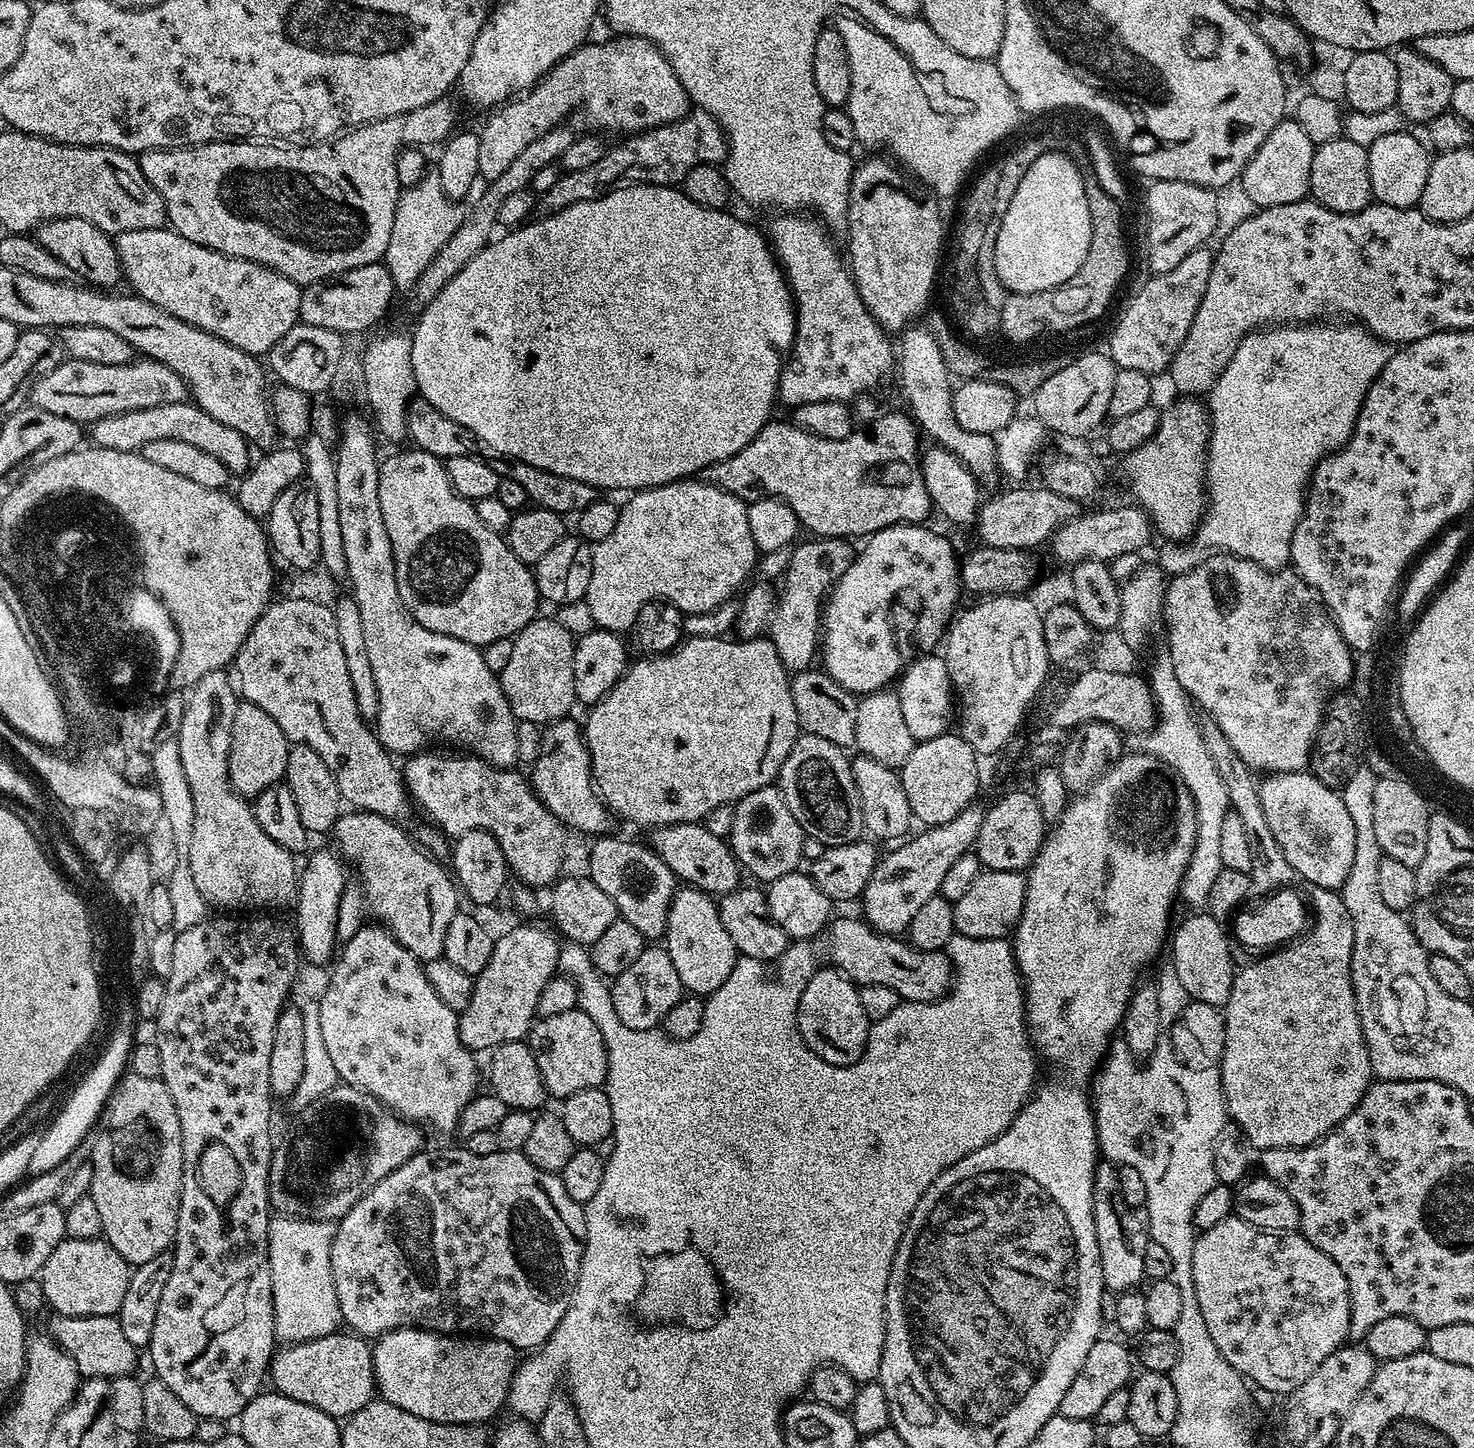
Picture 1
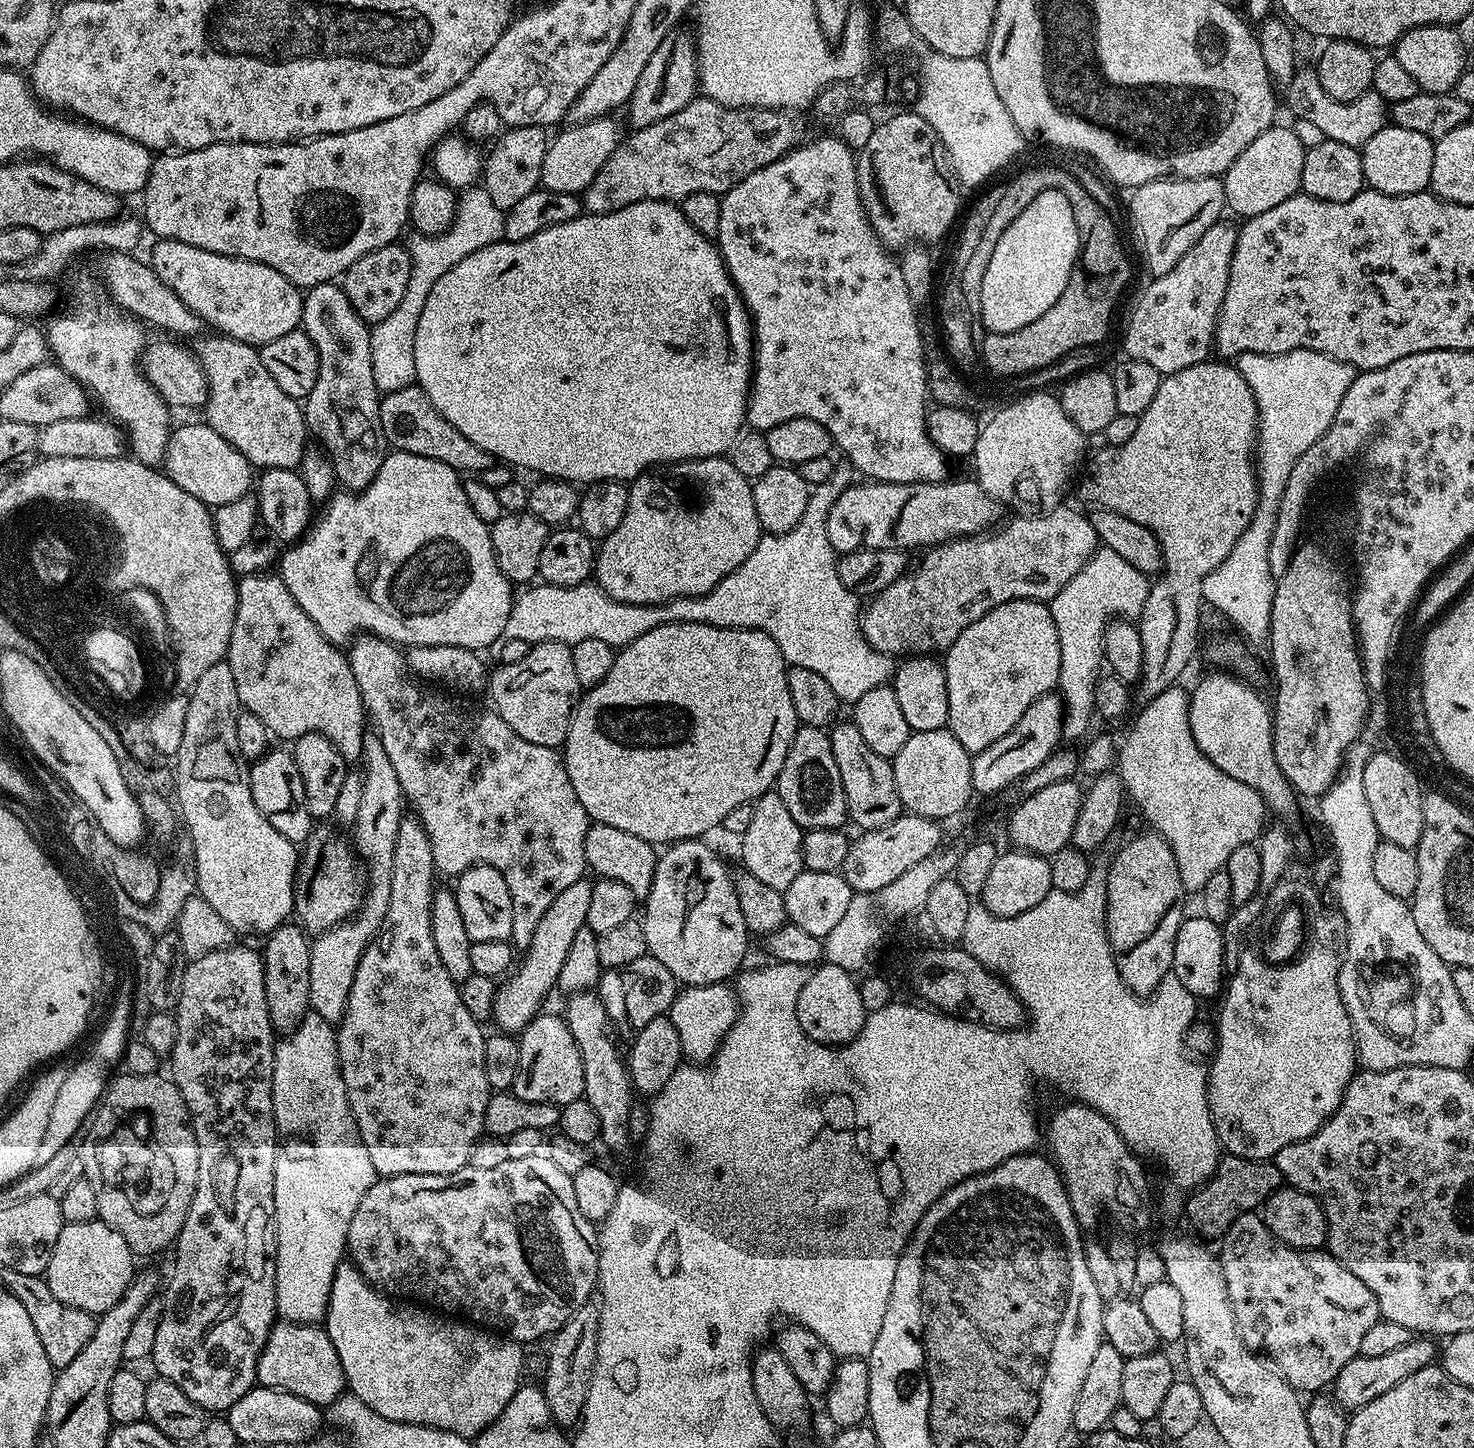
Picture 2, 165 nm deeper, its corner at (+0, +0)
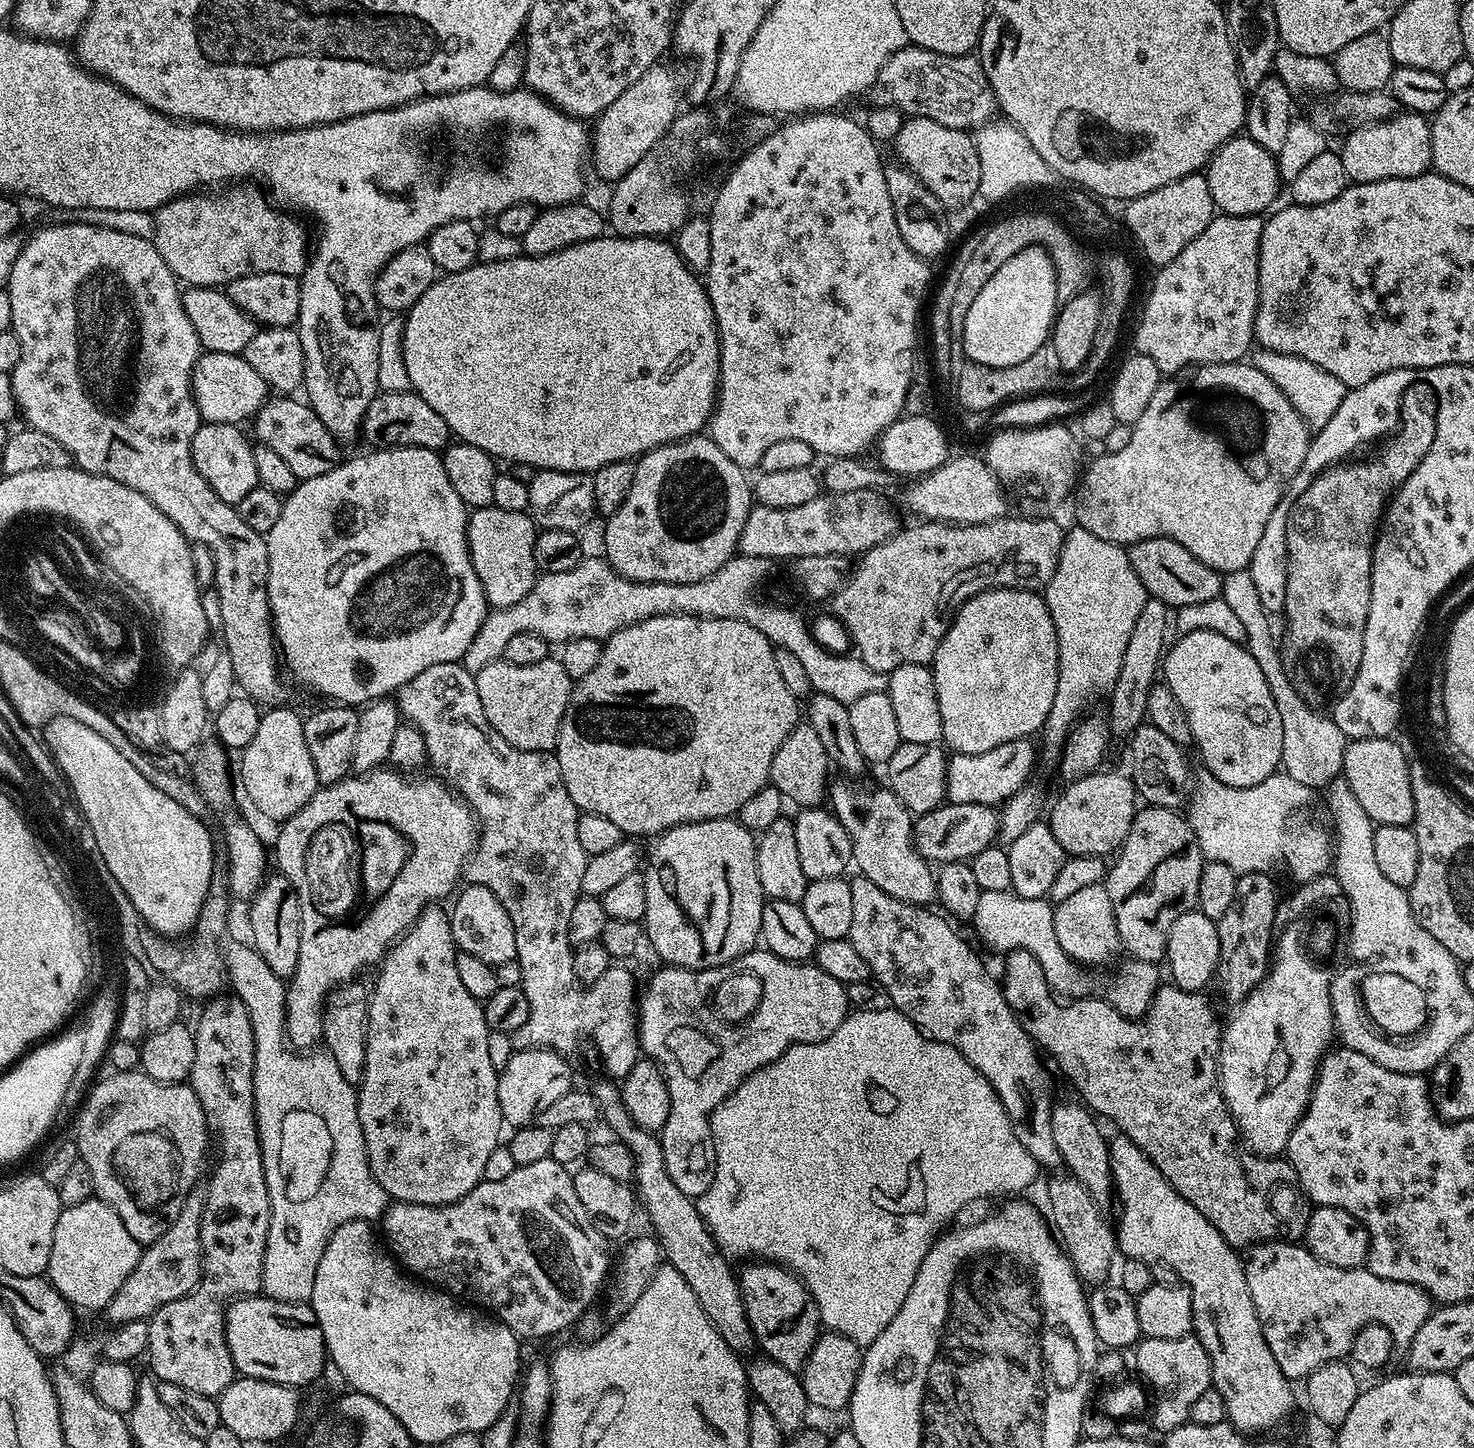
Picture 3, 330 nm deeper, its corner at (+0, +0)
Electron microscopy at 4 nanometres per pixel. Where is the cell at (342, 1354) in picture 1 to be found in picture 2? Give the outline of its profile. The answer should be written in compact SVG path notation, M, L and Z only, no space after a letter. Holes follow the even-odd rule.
M292 1320L273 1324L266 1338L266 1346L258 1358L256 1384L262 1388L294 1394L317 1406L334 1403L346 1388L342 1362L327 1331L314 1324L296 1324Z

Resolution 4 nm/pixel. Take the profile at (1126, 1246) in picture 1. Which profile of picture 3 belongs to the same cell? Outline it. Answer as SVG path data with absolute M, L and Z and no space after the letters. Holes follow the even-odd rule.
M859 874L853 876L850 880L850 894L854 898L854 918L850 918L850 930L846 938L854 950L862 954L866 966L872 971L872 980L882 992L884 987L885 994L892 999L889 1000L891 1007L906 1014L906 1018L913 1020L925 1036L954 1046L954 1050L961 1052L966 1062L970 1062L970 1066L974 1066L974 1070L978 1070L978 1074L990 1082L1010 1118L1018 1142L1022 1142L1037 1165L1041 1169L1059 1169L1062 1161L1052 1133L1054 1097L1048 1093L1044 1068L1036 1057L1038 1049L1028 1037L1028 1031L1017 1013L1006 1002L1001 981L988 973L979 954L947 924L949 921L939 911L931 912L931 907L902 902L886 894L886 890L874 886L870 878Z

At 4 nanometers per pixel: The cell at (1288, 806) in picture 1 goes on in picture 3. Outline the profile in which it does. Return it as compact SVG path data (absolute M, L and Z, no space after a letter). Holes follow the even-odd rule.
M1219 630L1186 632L1179 639L1163 657L1162 680L1164 676L1163 683L1178 698L1178 706L1182 706L1186 722L1190 722L1192 744L1204 759L1203 767L1227 788L1258 786L1258 782L1275 774L1282 758L1282 718L1278 718L1278 706L1274 706L1274 694L1266 686L1262 669L1243 643L1235 644Z

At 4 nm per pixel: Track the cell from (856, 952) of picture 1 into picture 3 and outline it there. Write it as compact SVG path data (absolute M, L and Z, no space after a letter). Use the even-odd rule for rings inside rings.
M1018 948L1007 954L1002 975L1006 1002L1022 1017L1028 1037L1037 1049L1044 1051L1045 1048L1056 1059L1061 1074L1076 1087L1075 1095L1097 1117L1105 1116L1116 1124L1115 1131L1130 1138L1130 1142L1154 1162L1162 1178L1166 1178L1198 1214L1207 1218L1210 1226L1233 1248L1244 1250L1253 1244L1277 1239L1279 1232L1276 1231L1283 1226L1284 1216L1272 1212L1272 1196L1284 1196L1297 1187L1296 1171L1287 1159L1257 1156L1251 1148L1242 1146L1240 1130L1220 1092L1222 1024L1216 1021L1216 1012L1207 995L1187 992L1171 982L1161 983L1142 1021L1137 1022L1104 998L1080 998L1060 1005L1033 952Z

